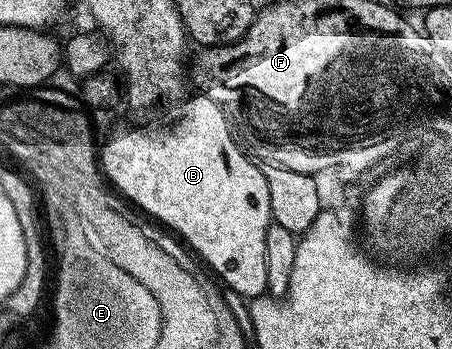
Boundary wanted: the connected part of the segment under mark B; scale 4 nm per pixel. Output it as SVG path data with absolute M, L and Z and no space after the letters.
M193 95L186 102L174 128L119 129L105 145L100 145L99 167L106 181L132 207L180 237L208 265L214 277L222 276L226 289L234 288L244 298L262 295L267 289L265 251L271 223L267 178L264 171L256 168L237 145L229 129L229 120L225 117L226 109L209 96Z

